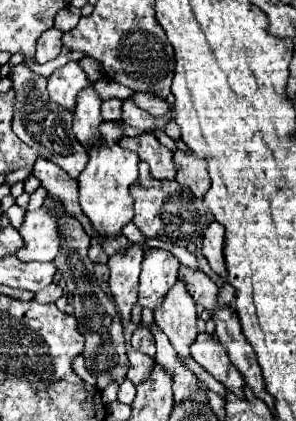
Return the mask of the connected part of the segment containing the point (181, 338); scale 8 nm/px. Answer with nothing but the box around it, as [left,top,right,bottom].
[155,280,197,356]

